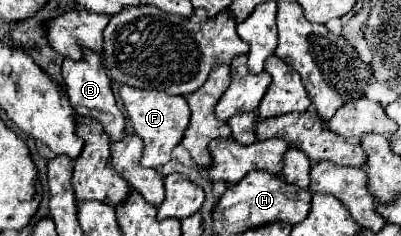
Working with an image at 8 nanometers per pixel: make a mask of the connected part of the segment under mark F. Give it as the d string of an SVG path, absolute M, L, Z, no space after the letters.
M129 85L121 87L121 99L123 99L127 115L133 123L135 133L145 143L141 165L153 167L153 169L165 165L171 159L171 151L181 143L183 133L189 125L191 111L189 111L187 99L185 97L173 97L173 95L167 95L167 93L157 91L157 89L135 89Z

